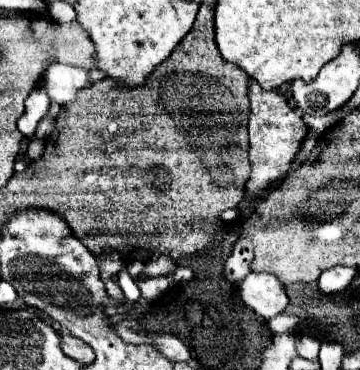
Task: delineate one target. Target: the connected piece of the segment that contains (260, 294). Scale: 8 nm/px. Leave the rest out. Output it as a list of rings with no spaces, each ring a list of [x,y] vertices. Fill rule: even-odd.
[[[251,272],[239,286],[241,300],[261,318],[271,320],[273,316],[285,312],[287,294],[285,286],[277,282],[271,274]]]

